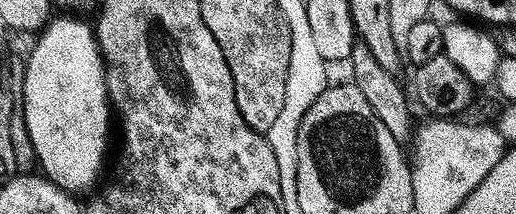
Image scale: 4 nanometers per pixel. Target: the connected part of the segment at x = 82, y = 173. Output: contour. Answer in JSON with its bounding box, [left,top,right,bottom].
[20,16,112,192]

